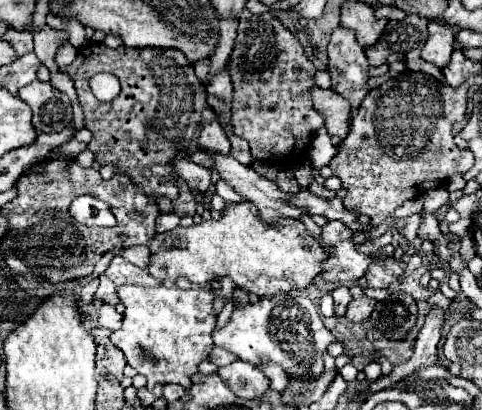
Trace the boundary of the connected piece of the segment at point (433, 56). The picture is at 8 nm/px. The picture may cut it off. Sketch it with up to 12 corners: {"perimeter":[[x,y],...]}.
{"perimeter":[[428,23],[422,59],[446,67],[454,51],[454,31]]}

